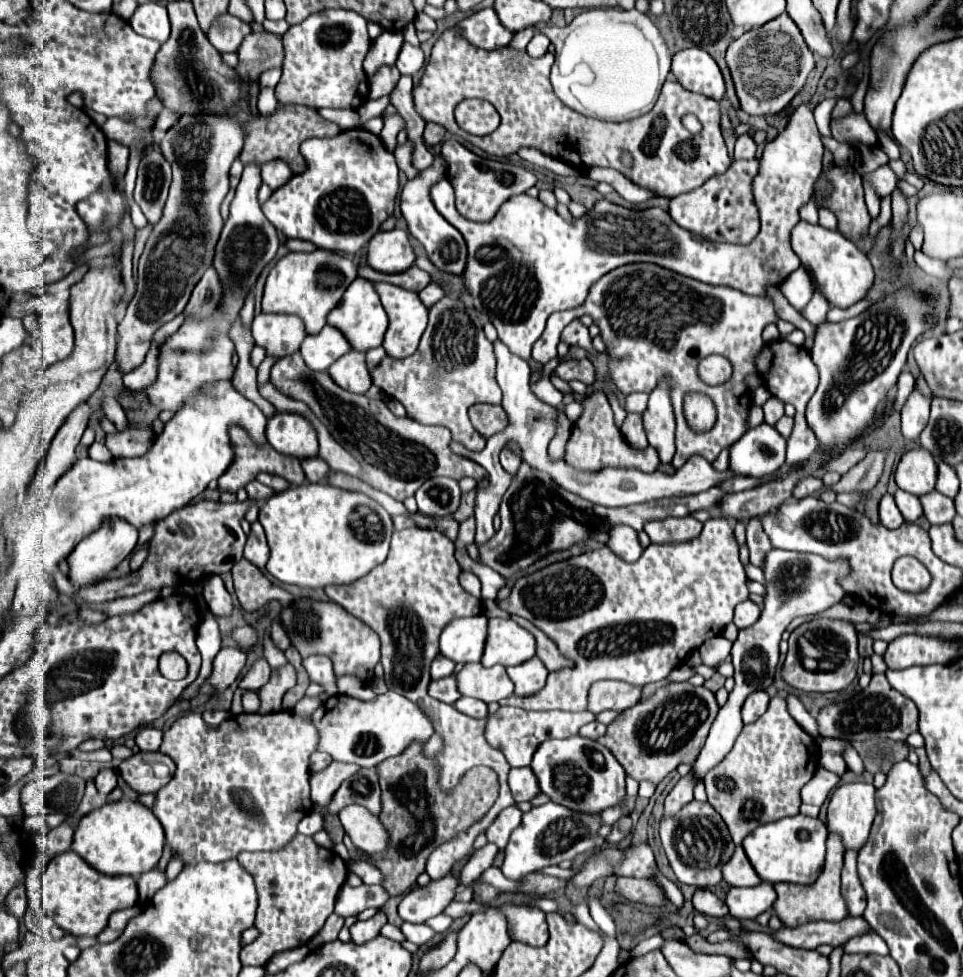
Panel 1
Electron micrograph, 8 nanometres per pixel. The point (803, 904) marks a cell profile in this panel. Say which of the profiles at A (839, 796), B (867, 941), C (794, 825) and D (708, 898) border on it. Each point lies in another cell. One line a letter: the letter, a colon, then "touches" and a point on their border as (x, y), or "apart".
A: touches (840, 839)
B: apart
C: touches (818, 874)
D: apart

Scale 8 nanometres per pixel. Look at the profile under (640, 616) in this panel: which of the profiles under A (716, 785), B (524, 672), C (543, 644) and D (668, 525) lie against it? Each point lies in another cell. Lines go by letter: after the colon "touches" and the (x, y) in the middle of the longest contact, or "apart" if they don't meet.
A: apart
B: touches (533, 693)
C: touches (548, 637)
D: touches (680, 542)

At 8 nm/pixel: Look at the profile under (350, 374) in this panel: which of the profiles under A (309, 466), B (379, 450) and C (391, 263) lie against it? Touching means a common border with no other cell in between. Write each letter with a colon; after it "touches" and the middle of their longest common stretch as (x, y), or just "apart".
A: apart
B: touches (342, 387)
C: apart

